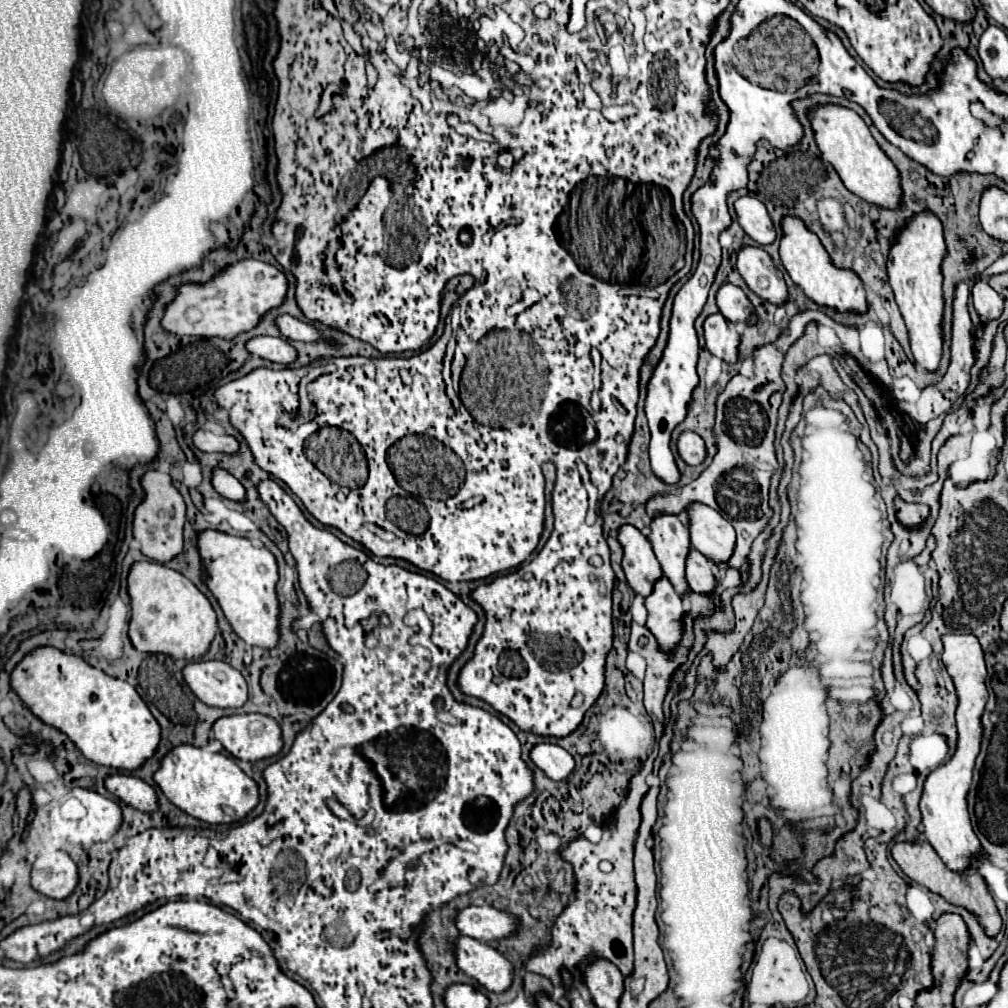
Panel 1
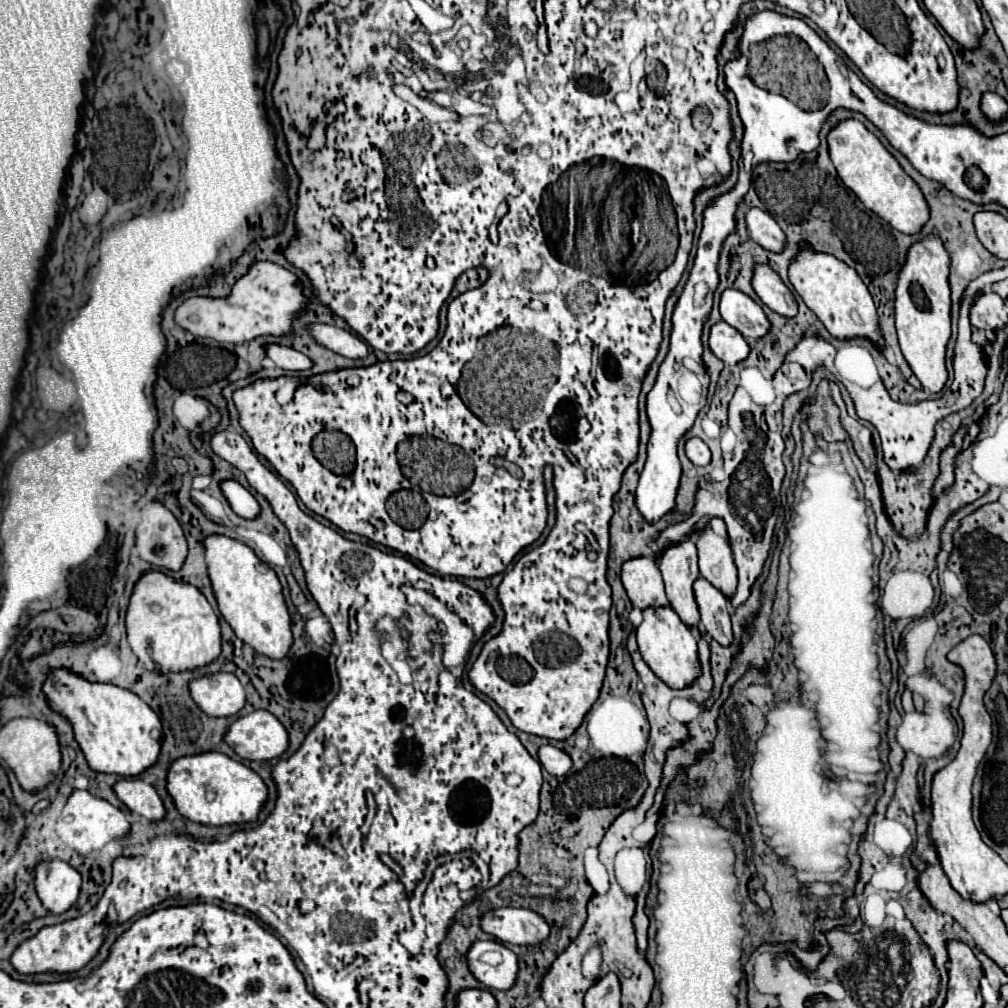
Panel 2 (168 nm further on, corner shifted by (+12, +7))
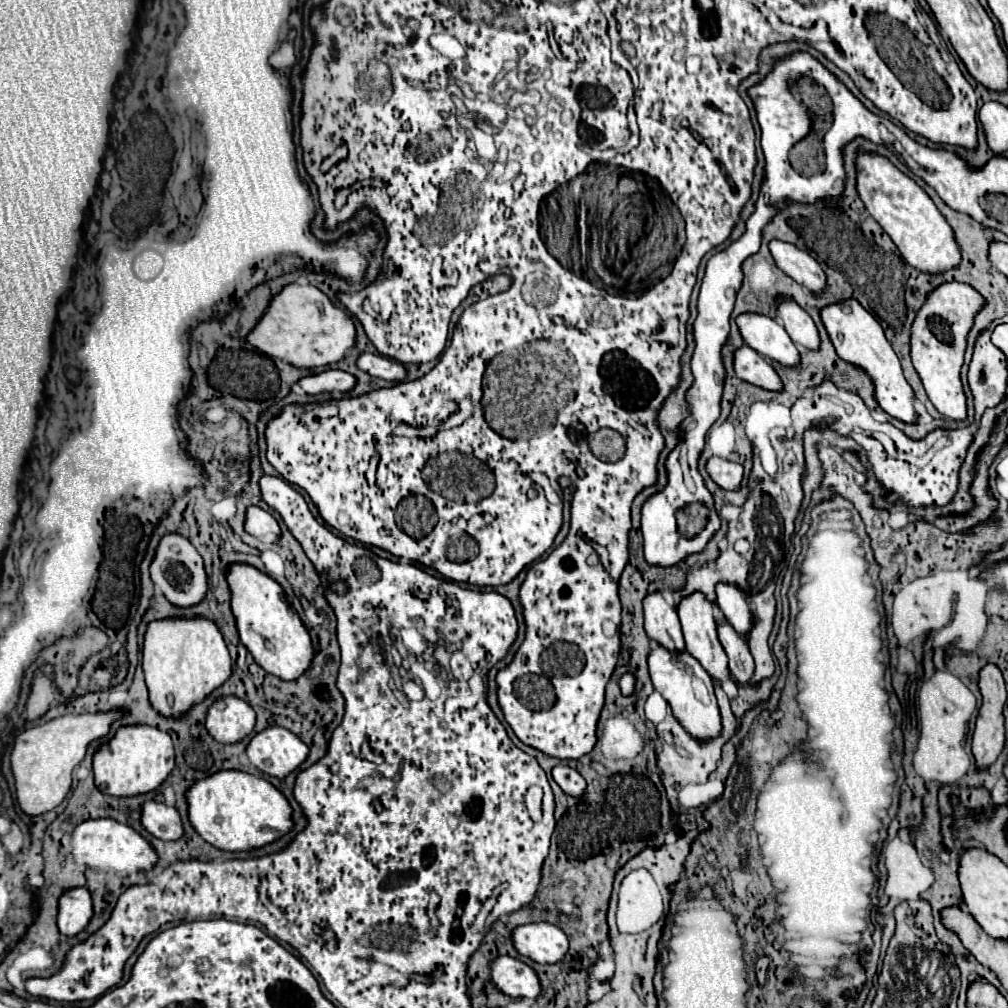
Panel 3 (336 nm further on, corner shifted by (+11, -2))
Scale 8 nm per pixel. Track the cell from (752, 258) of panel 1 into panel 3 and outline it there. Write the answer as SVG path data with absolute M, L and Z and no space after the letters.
M779 295L775 313L795 345L801 345L805 349L819 347L817 327L813 323L813 319L803 311L801 305L797 305L793 299L789 299L785 295Z

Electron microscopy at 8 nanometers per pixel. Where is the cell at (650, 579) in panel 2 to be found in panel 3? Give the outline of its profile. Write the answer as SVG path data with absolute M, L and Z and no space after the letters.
M651 591L643 597L643 617L647 635L669 651L683 651L683 635L675 607L671 607L659 591Z

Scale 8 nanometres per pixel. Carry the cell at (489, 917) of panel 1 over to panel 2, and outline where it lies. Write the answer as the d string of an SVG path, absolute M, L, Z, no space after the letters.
M498 908L482 918L482 930L514 946L536 946L550 936L548 922L528 908Z

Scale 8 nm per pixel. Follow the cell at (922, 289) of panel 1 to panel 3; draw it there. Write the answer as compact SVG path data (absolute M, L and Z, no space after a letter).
M949 281L941 283L927 293L925 303L915 311L911 323L911 361L919 373L929 401L937 407L941 415L951 419L965 419L965 393L959 379L959 369L963 365L967 333L973 325L973 315L983 307L983 297L969 285Z

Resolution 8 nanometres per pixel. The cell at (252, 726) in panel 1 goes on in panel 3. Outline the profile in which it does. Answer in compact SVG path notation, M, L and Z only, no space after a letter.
M267 727L253 735L245 749L253 767L271 777L285 777L295 771L307 757L307 745L283 727Z

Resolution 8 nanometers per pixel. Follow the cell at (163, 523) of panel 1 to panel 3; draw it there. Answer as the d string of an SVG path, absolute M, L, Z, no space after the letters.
M167 533L159 539L155 557L149 565L149 573L151 573L151 581L155 583L155 589L159 589L173 605L179 605L179 607L197 605L207 593L203 559L197 553L197 549L191 545L191 541L179 533Z

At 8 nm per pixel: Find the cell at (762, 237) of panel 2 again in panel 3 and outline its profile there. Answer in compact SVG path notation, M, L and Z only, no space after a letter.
M771 239L769 251L773 255L775 265L783 273L793 277L795 281L803 281L803 287L807 287L809 291L821 293L821 287L825 283L825 273L821 265L807 251L799 249L797 245L785 243L781 239Z

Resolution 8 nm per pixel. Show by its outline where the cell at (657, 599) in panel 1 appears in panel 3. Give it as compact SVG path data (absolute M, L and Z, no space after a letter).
M661 645L651 647L647 663L653 687L665 697L665 701L673 709L673 715L683 723L683 727L697 739L709 739L719 735L721 731L719 707L713 693L713 681L709 673L703 669L703 665L687 651L667 651Z

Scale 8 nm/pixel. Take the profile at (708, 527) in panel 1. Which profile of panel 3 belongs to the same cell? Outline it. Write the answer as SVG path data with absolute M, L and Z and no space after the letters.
M719 581L715 585L715 595L717 595L717 607L723 611L727 621L735 627L737 633L745 637L751 627L751 609L743 593L735 585Z

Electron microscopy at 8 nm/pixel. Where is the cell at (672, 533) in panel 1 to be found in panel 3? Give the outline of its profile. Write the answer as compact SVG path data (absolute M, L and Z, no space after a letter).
M693 591L691 595L681 597L679 605L677 605L677 615L683 627L683 637L685 637L685 649L707 669L707 673L711 677L715 677L717 681L721 679L729 679L729 667L727 667L727 655L717 639L717 631L715 631L715 615L713 615L713 603L701 593L701 591Z

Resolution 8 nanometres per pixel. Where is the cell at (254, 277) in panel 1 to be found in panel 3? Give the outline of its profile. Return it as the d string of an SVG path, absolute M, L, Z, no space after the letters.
M289 283L273 295L245 341L271 357L309 369L341 361L347 349L355 343L355 327L347 313L335 307L317 287Z

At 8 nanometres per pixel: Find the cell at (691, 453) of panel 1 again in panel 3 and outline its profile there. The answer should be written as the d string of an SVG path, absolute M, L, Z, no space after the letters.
M721 457L707 459L707 473L721 489L739 489L739 481L743 475L743 467L739 463L731 463Z

